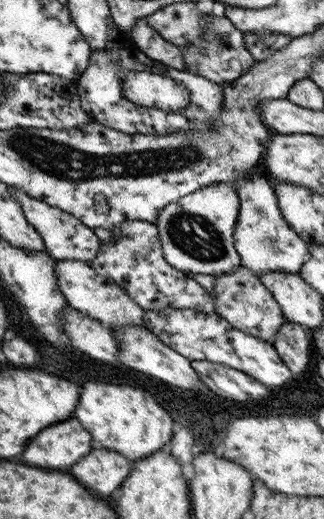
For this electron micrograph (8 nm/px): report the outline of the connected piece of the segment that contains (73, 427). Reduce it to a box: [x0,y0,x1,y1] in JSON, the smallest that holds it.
[21,418,91,470]

